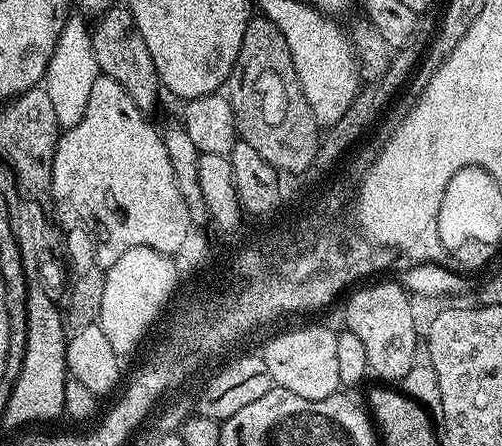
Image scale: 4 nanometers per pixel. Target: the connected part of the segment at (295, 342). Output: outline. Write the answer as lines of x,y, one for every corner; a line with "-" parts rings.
295,327
292,331
283,331
275,335
261,351
265,365
269,365
269,373
274,386
284,387
289,393
297,393
297,397
306,399
324,399
340,390
337,373
337,334
327,327

